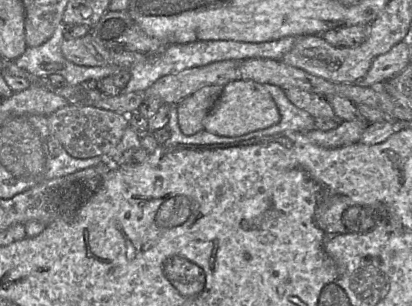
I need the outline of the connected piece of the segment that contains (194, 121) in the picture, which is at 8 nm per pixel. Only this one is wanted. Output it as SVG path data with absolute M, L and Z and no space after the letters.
M206 85L175 105L183 134L193 135L204 129L203 121L219 99L223 88L221 85Z

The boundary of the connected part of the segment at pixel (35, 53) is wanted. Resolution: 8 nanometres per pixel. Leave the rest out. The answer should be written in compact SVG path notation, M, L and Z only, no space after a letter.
M63 22L58 24L52 37L44 44L27 47L25 52L14 60L16 65L40 77L59 74L65 78L68 85L82 84L90 79L99 81L107 76L116 75L122 69L115 65L79 66L68 61L61 51L61 45L65 39L65 26Z

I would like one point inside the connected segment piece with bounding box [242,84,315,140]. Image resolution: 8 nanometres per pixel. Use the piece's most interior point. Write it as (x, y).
(292, 119)

